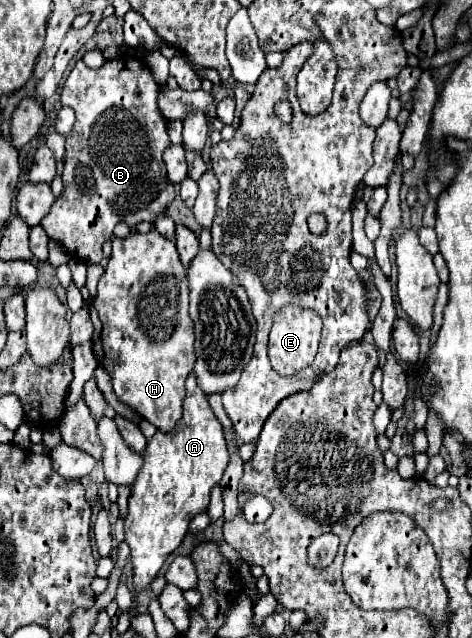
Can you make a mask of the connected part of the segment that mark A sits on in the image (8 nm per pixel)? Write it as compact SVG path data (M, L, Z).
M196 375L186 379L184 415L172 433L156 431L146 443L144 463L132 485L130 513L124 523L126 543L130 545L130 563L134 565L134 589L150 587L166 557L182 543L188 523L194 515L208 509L210 489L220 483L228 451L222 435L222 425L208 405L208 395L198 387Z

